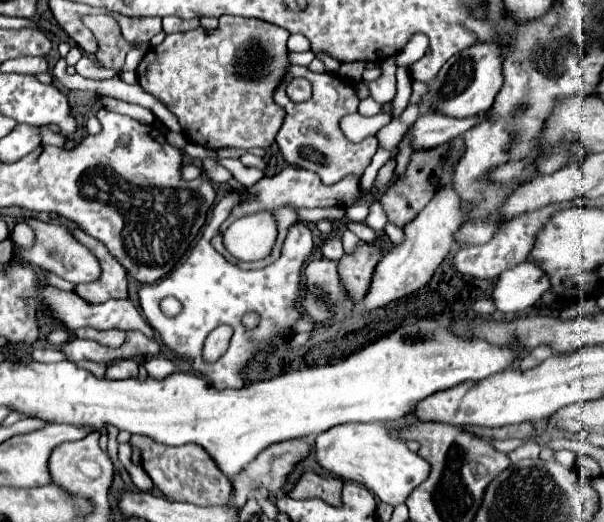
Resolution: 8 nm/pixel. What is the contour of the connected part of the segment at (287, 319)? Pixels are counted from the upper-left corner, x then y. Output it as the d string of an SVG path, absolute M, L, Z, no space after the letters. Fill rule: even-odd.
M228 193L214 207L212 219L210 219L208 227L204 229L200 241L196 243L196 247L192 249L192 253L188 255L188 259L180 267L176 267L170 275L160 279L158 283L142 285L142 289L138 293L142 313L146 317L146 321L150 323L150 327L160 335L162 343L166 347L170 347L172 351L176 351L178 355L190 357L194 361L192 363L194 369L200 371L202 375L210 377L210 381L212 381L212 385L216 385L216 389L244 387L242 369L248 365L248 361L254 357L254 353L260 349L274 349L276 337L286 339L292 333L292 325L300 317L300 313L296 309L300 271L302 271L306 257L310 255L310 251L314 247L310 229L304 223L296 223L288 231L280 259L274 261L272 265L258 269L258 271L242 271L236 265L228 263L220 253L216 253L216 249L212 249L210 239L218 233L220 225L228 219L230 209L238 201L240 199L236 193ZM168 295L180 299L180 303L182 303L182 313L178 317L164 317L164 313L158 307L160 299L164 299ZM248 311L254 311L260 315L260 323L252 331L242 325L242 317ZM222 323L232 325L232 329L234 329L230 347L218 361L206 363L200 357L200 349L202 349L208 333L214 331Z

